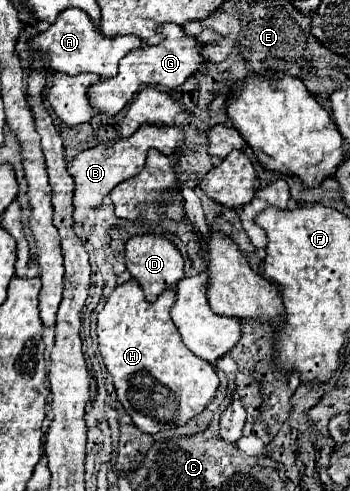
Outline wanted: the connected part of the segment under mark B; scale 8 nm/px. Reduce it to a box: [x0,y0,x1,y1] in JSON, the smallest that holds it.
[69,123,185,221]

